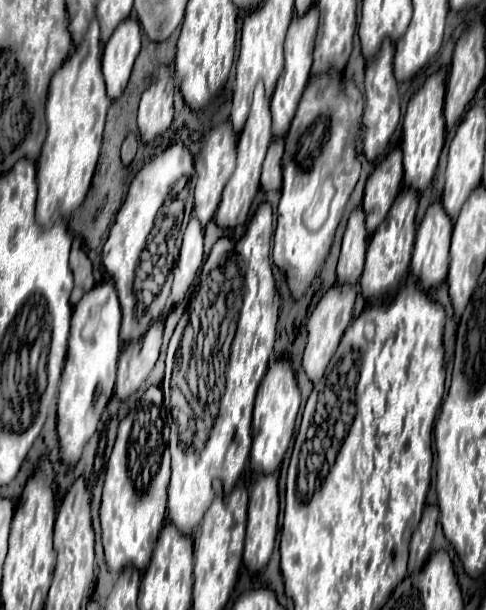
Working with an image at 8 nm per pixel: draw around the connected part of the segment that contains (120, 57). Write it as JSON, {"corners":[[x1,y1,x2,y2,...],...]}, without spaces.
{"corners":[[125,19,117,25,113,35,109,37,105,49,103,49,103,79,107,85,107,95,111,99,117,99,131,75,133,61,139,53,141,45,141,31,139,23,135,19]]}

